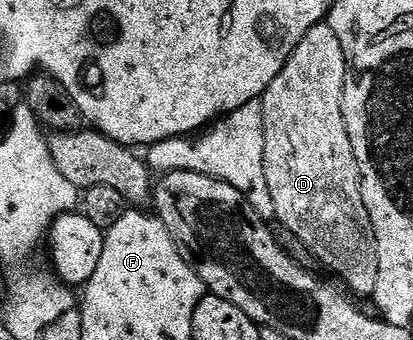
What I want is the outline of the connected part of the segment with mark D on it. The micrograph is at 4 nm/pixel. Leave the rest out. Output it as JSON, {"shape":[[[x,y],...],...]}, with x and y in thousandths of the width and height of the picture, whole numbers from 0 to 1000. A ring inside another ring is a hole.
{"shape":[[[794,65],[768,68],[748,88],[743,109],[734,109],[724,132],[714,132],[676,226],[656,238],[656,250],[630,288],[644,409],[637,474],[646,547],[666,597],[668,653],[680,653],[678,665],[688,676],[714,685],[714,697],[724,697],[736,726],[753,732],[770,776],[780,788],[789,785],[801,806],[818,809],[857,871],[898,874],[918,826],[918,744],[898,638],[889,626],[889,603],[879,603],[860,438],[850,438],[850,403],[840,403],[840,368],[831,356],[826,300],[840,212],[845,194],[835,185],[821,109],[811,109],[811,85],[801,85]]]}

